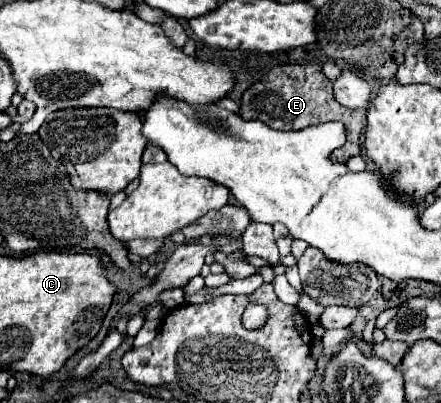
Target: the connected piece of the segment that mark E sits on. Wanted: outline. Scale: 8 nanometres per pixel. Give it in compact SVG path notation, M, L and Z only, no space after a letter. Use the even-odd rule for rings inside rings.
M279 65L273 67L261 81L253 83L241 99L243 119L259 119L271 129L299 131L325 121L343 121L347 127L347 143L333 151L333 159L345 163L349 157L361 155L361 131L365 127L367 109L347 109L333 97L333 85L323 75L321 65Z

